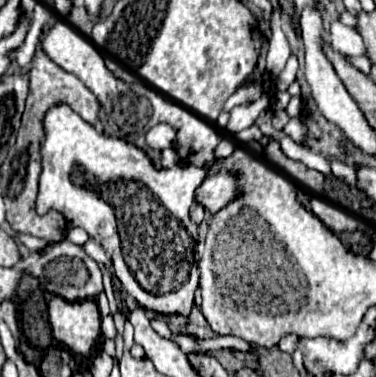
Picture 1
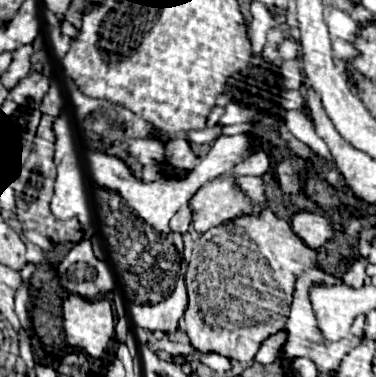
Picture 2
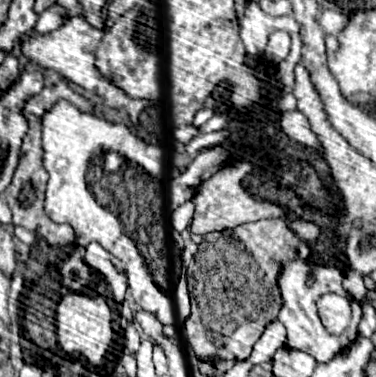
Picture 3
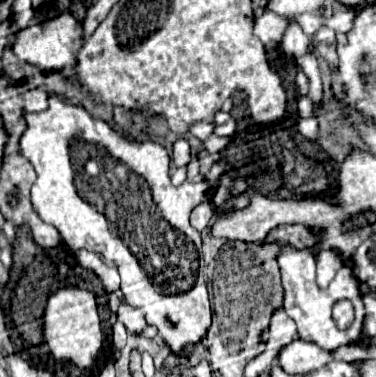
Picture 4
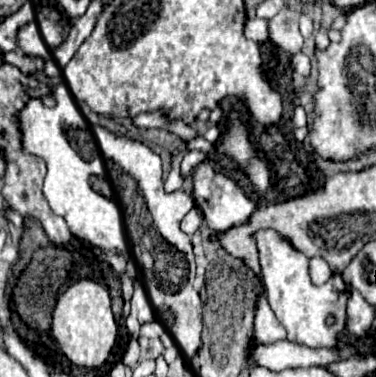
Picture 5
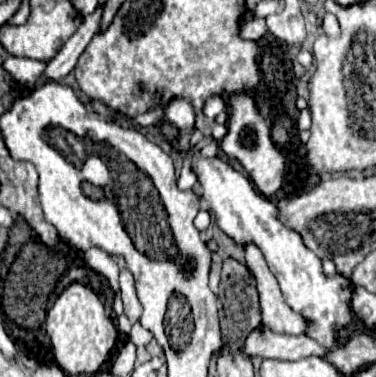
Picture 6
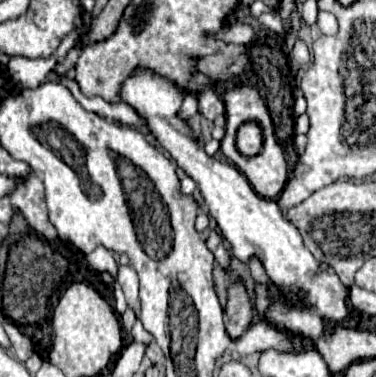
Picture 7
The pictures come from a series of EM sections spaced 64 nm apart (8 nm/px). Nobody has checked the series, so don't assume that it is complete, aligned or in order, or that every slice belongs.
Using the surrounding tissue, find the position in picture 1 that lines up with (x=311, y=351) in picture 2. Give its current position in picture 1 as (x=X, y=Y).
(x=325, y=342)

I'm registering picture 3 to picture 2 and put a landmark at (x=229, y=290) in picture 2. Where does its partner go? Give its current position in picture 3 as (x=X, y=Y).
(x=226, y=289)

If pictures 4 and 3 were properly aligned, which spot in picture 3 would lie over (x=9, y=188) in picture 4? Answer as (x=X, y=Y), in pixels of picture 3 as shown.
(x=22, y=187)

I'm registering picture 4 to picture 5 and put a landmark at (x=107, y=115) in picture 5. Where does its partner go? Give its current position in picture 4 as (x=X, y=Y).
(x=117, y=111)

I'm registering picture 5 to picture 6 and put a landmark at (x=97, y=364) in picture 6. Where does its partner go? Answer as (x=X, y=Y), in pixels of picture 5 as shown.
(x=106, y=360)

